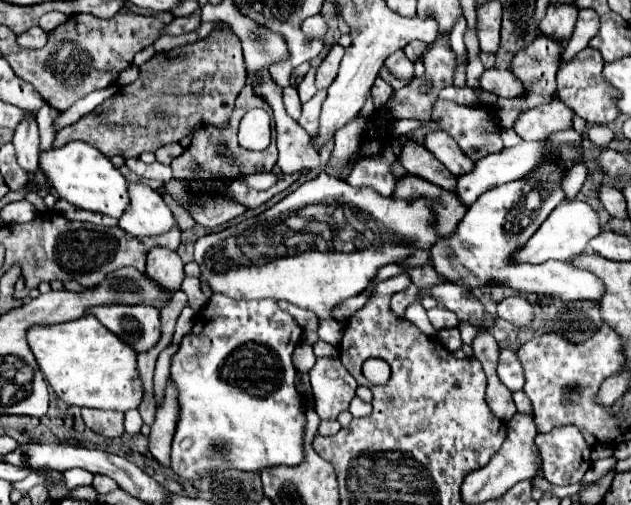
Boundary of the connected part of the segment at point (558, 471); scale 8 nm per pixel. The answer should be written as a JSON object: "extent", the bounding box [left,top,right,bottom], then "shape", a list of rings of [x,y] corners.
{"extent":[535,425,592,485],"shape":[[[574,425],[557,427],[548,435],[538,433],[535,443],[542,453],[543,476],[554,485],[576,485],[592,467],[592,447]]]}

